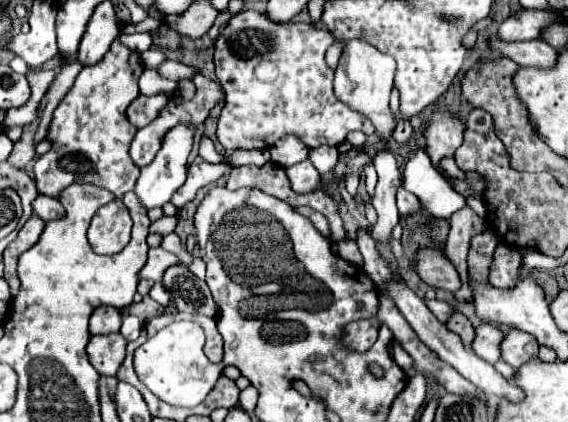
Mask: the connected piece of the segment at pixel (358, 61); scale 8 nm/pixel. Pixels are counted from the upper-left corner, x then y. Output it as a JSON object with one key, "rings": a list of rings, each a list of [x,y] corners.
{"rings":[[[365,40],[345,42],[345,50],[335,70],[335,84],[333,84],[335,96],[343,104],[347,104],[351,110],[367,116],[375,126],[375,134],[385,140],[393,138],[393,132],[397,126],[393,112],[389,110],[389,94],[393,88],[393,78],[395,78],[395,60],[391,56],[381,54],[377,48],[373,48]]]}

